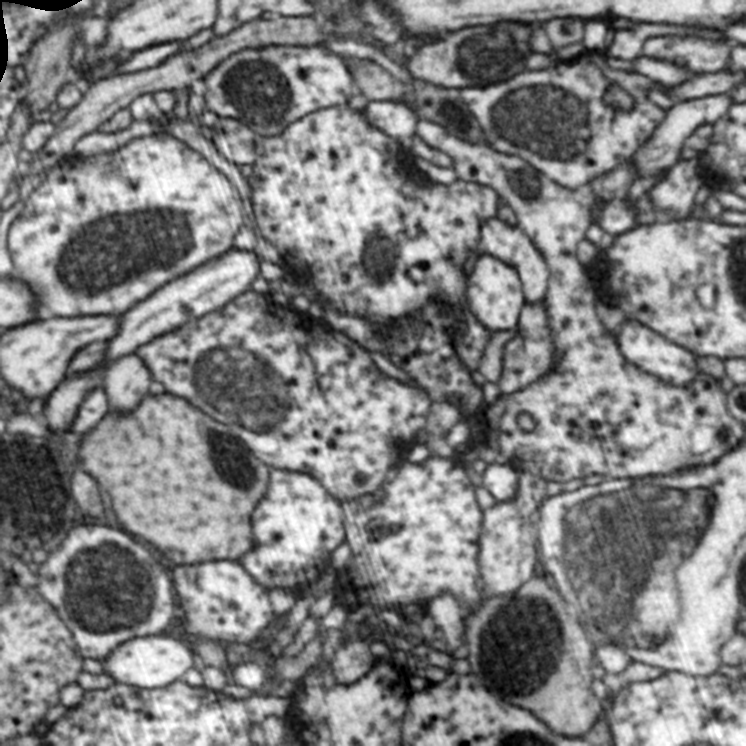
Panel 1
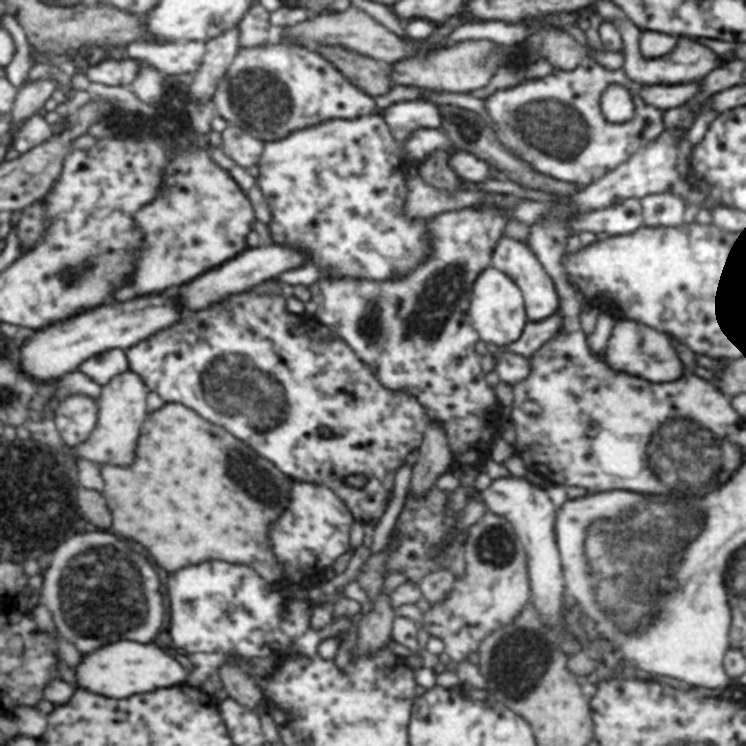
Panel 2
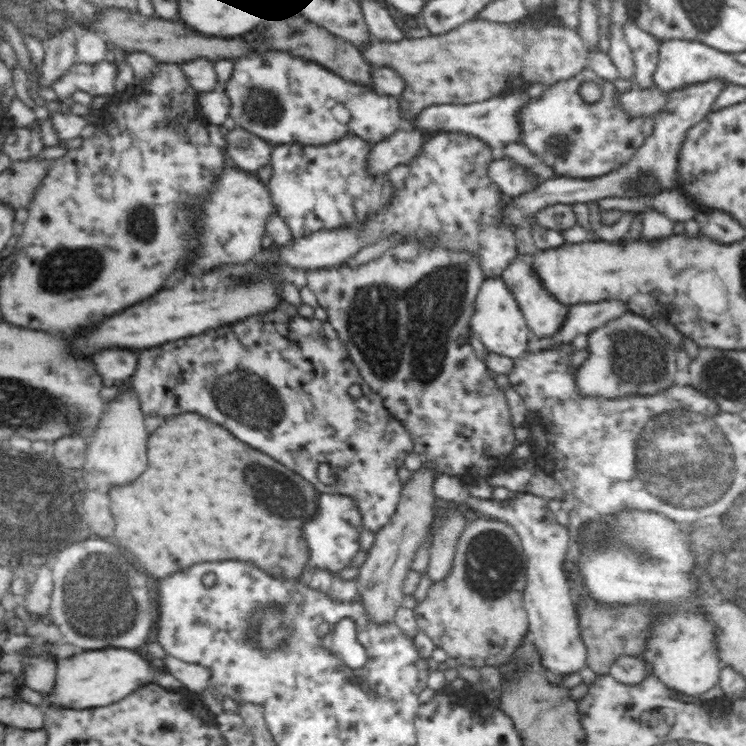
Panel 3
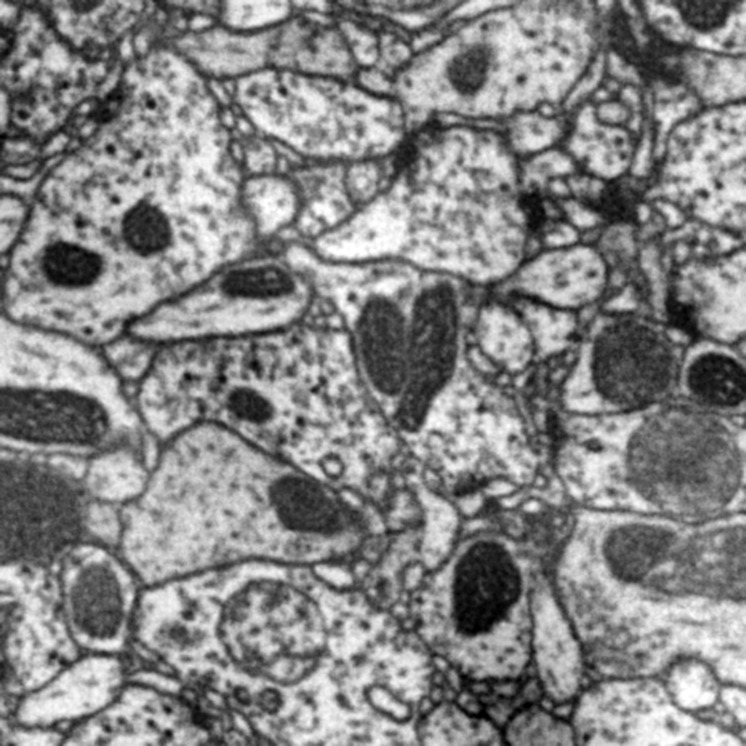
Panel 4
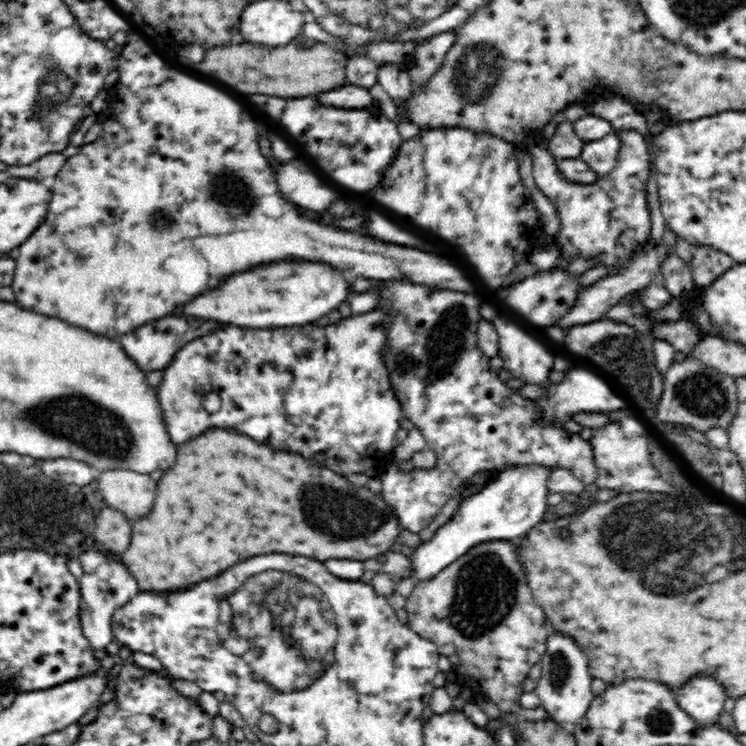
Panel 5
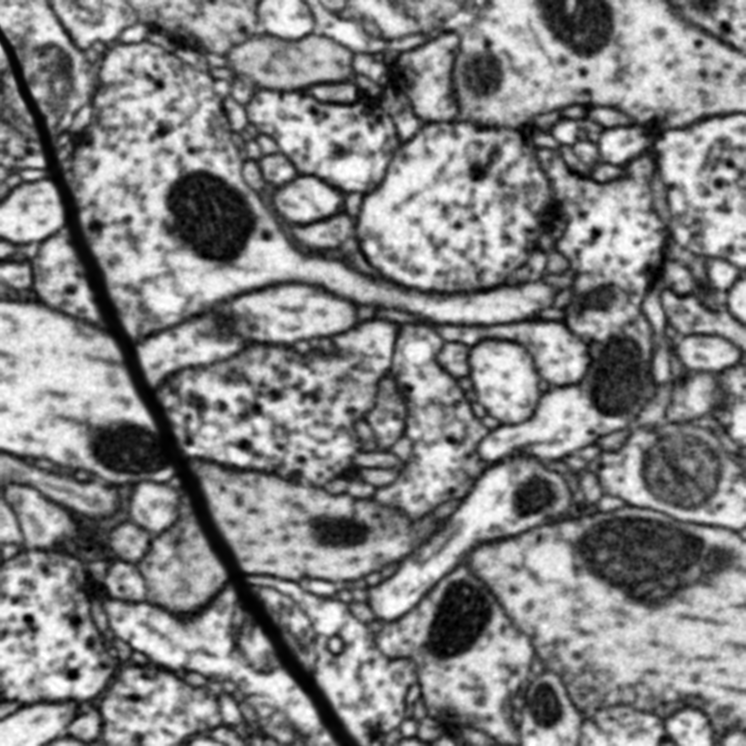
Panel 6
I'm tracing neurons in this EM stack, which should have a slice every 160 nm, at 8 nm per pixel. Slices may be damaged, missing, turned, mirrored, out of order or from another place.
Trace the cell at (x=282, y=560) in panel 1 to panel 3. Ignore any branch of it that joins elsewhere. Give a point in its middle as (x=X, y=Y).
(x=333, y=535)

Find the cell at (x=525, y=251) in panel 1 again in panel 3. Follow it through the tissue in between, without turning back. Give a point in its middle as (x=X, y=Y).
(x=544, y=315)

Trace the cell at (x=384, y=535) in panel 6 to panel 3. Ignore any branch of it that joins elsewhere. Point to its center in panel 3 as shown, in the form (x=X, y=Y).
(x=207, y=498)

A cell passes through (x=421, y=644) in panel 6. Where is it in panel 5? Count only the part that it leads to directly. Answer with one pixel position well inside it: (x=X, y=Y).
(x=478, y=611)

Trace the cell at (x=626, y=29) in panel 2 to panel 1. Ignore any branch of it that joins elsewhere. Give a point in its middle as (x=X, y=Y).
(x=670, y=74)

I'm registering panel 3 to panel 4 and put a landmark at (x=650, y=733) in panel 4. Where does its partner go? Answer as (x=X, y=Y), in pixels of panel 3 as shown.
(x=650, y=733)

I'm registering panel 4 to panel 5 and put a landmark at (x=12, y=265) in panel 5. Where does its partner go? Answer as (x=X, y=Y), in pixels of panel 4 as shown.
(x=4, y=275)

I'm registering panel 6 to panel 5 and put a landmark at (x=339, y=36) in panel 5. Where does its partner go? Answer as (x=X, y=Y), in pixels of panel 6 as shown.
(x=341, y=30)

